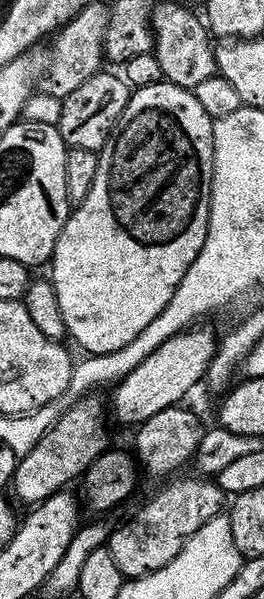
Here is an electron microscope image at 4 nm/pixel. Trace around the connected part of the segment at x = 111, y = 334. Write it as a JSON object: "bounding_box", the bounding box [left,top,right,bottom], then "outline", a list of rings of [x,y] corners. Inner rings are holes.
{"bounding_box":[50,80,213,354],"outline":[[[168,80],[154,83],[150,87],[135,90],[129,96],[126,107],[122,111],[120,121],[112,130],[104,148],[99,150],[98,172],[94,174],[94,183],[90,183],[90,191],[82,203],[69,212],[68,221],[62,227],[62,235],[58,235],[56,246],[52,252],[50,280],[54,291],[58,291],[58,307],[62,311],[62,319],[66,323],[66,334],[73,337],[84,348],[85,354],[109,353],[118,351],[118,347],[126,347],[130,339],[138,336],[153,319],[158,319],[162,307],[170,303],[174,291],[178,291],[178,283],[182,283],[182,275],[198,259],[198,251],[202,251],[202,243],[206,243],[208,216],[212,202],[212,122],[213,117],[202,111],[202,103],[198,103],[195,92],[176,86]]]}

